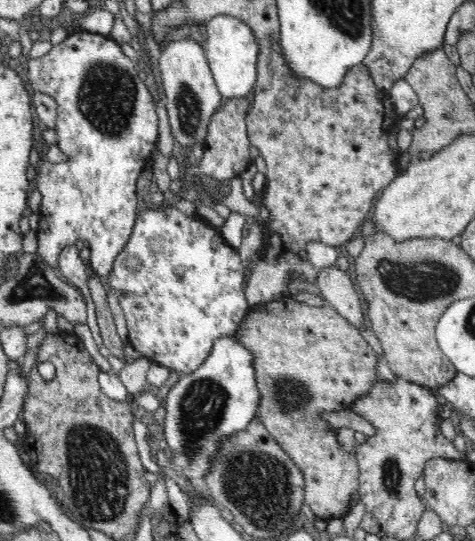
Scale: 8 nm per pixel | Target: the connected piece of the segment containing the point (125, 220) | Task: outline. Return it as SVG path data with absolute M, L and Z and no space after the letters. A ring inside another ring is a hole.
M71 34L65 44L57 44L45 58L33 58L29 64L29 88L33 92L49 94L57 102L57 140L59 150L67 156L63 164L51 164L43 158L37 168L37 186L43 196L41 210L35 220L39 234L39 256L53 268L67 246L83 242L91 250L91 268L101 278L109 278L115 258L129 242L137 214L139 214L139 192L137 182L149 164L153 152L159 146L159 116L153 96L145 86L145 78L139 78L141 70L123 54L113 38L99 34Z

